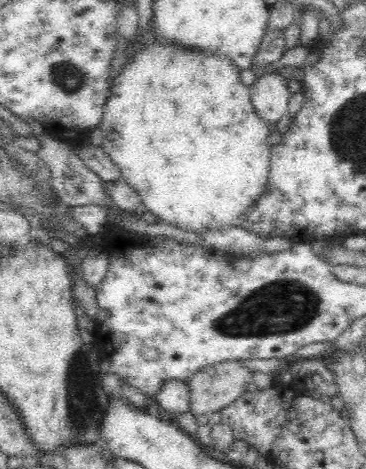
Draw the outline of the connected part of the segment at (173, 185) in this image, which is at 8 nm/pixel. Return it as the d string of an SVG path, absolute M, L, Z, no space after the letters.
M148 31L144 35L144 44L133 56L130 62L126 62L126 68L114 80L110 80L109 95L105 104L105 111L98 126L103 134L101 147L103 151L114 161L120 169L121 176L126 184L129 184L142 199L142 204L150 213L158 217L159 221L170 224L172 227L180 228L183 231L200 233L215 229L239 227L243 218L258 198L266 192L266 182L270 172L270 142L268 136L272 126L260 118L251 103L250 89L240 81L240 72L231 58L221 56L217 53L205 52L205 50L194 50L193 48L180 48L177 44L171 44L167 40L159 40L153 32Z

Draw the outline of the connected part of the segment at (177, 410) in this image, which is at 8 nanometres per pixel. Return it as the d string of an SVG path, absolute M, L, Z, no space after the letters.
M166 380L158 388L154 398L158 406L165 410L171 421L176 421L176 414L186 414L190 410L190 397L188 383L177 380Z

